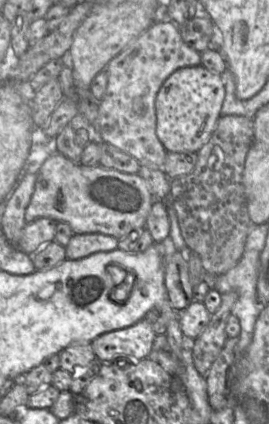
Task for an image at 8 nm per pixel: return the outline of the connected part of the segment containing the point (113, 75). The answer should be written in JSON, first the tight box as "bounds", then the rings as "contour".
{"bounds":[97,19,201,170],"contour":[[[168,19],[154,22],[147,30],[134,39],[119,54],[110,60],[106,69],[108,83],[99,103],[97,129],[103,142],[133,156],[141,165],[163,170],[167,151],[156,135],[156,95],[165,81],[175,70],[201,64],[201,54],[190,48],[182,39],[179,28]]]}

